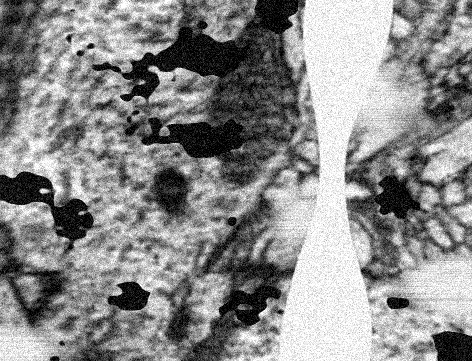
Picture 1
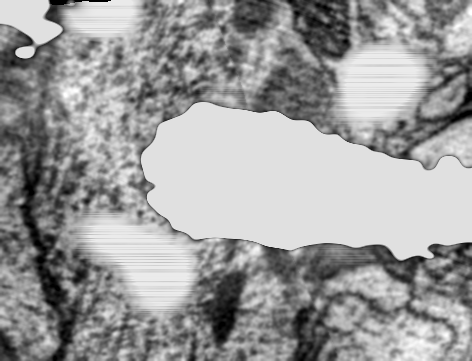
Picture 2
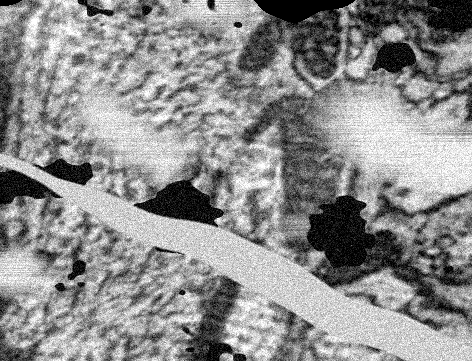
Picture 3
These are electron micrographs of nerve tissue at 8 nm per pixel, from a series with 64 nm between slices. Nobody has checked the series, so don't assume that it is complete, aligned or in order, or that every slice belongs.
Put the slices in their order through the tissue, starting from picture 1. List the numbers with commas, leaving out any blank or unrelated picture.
1, 2, 3

